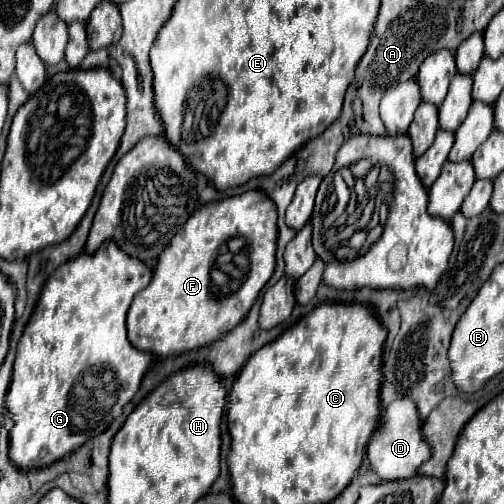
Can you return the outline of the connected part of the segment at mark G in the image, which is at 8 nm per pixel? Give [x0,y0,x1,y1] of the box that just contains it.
[5,241,151,469]

